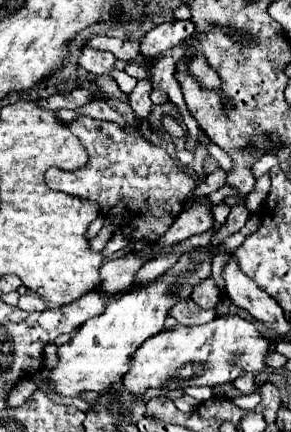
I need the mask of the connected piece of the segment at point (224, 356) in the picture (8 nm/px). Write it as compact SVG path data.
M221 316L203 326L177 324L173 330L159 332L137 348L121 384L131 394L145 394L161 386L171 390L183 390L187 386L221 386L233 382L241 370L253 374L261 372L267 350L269 338L241 316Z

